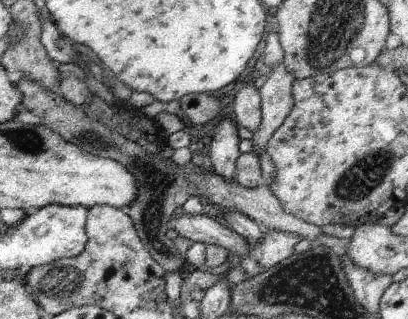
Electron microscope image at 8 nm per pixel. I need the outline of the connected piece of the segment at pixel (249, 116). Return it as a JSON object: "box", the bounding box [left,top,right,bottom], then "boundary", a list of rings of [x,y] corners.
{"box":[232,75,261,130],"boundary":[[[255,75],[237,91],[232,102],[237,124],[255,130],[261,123],[261,92],[254,85]]]}

